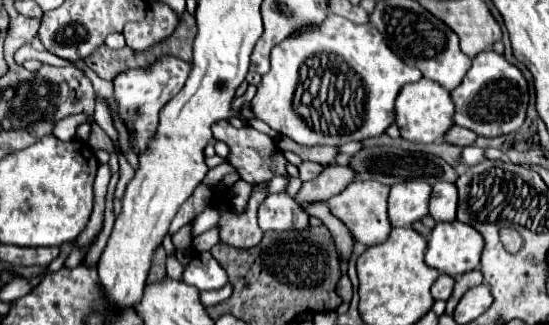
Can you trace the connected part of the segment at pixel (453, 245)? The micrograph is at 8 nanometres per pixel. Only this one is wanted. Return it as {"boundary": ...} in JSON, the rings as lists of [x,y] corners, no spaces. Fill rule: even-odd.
{"boundary":[[[459,220],[439,222],[427,244],[425,262],[441,274],[459,276],[479,266],[483,252],[483,236]]]}

